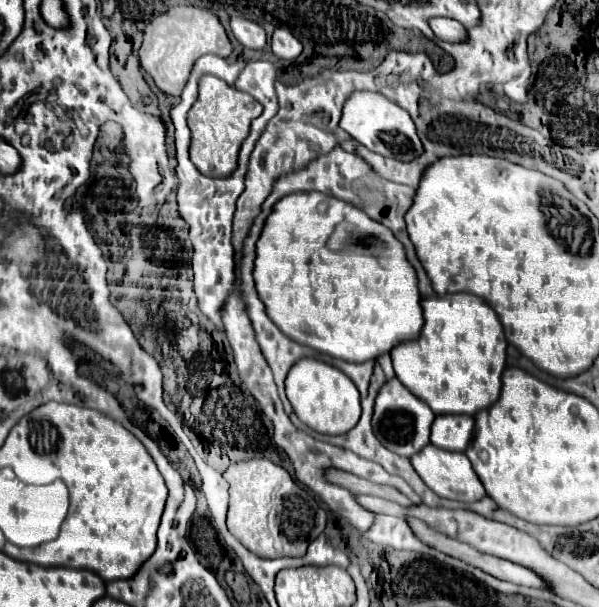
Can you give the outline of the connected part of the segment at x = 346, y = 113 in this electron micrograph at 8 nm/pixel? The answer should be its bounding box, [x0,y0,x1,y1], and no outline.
[339,91,423,161]

